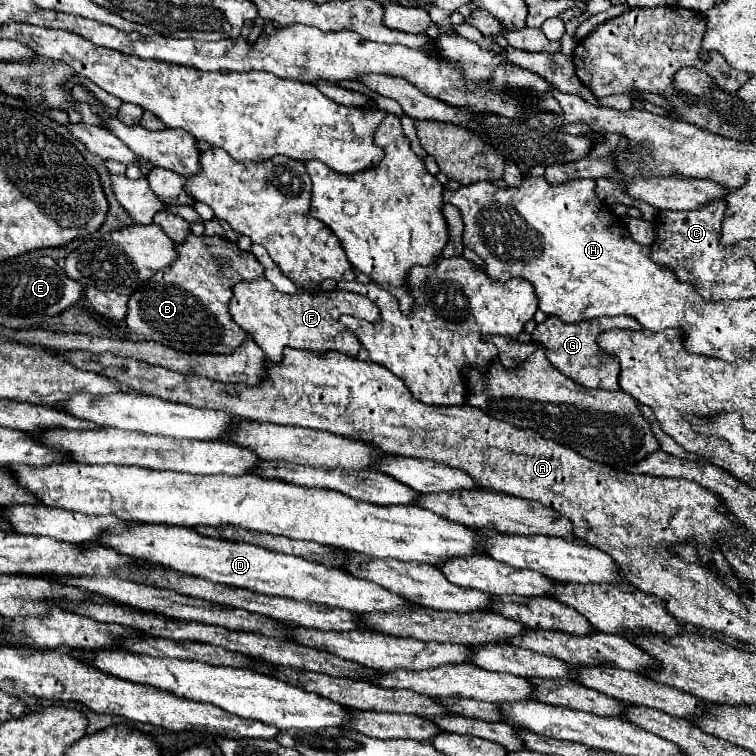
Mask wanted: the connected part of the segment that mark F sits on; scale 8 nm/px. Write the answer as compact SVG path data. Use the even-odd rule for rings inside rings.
M263 278L251 282L239 282L233 288L233 298L229 308L233 320L263 348L265 356L273 364L281 362L285 348L299 348L299 350L305 348L311 352L337 350L337 352L345 352L351 358L357 358L355 354L349 354L349 348L333 348L335 326L339 324L339 316L347 314L347 316L363 318L367 322L379 320L379 308L361 294L345 292L345 290L321 292L317 296L307 292L283 294L269 280Z

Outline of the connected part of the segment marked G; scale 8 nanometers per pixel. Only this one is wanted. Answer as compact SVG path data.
M549 316L545 322L537 324L531 338L543 344L547 360L567 378L579 382L585 388L595 390L619 390L617 382L617 358L611 354L605 354L599 344L597 336L607 330L641 330L639 322L631 316L615 316L615 318L593 318L583 320L579 324L563 324L559 318Z

